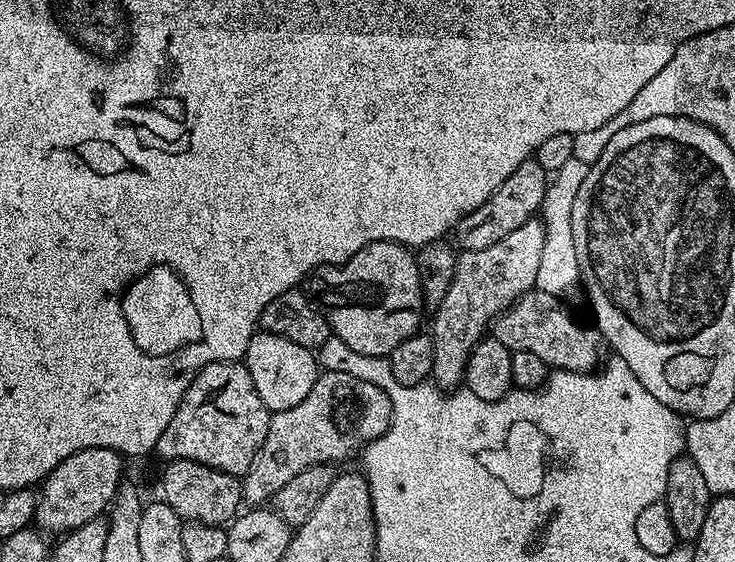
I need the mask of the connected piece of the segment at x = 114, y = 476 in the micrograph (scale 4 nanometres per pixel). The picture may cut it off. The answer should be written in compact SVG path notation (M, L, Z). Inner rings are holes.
M109 448L78 450L78 454L70 454L70 458L63 460L39 485L36 498L35 527L48 534L51 532L67 534L78 526L86 526L86 522L103 517L109 511L112 501L115 500L116 494L122 486L120 471L124 468L123 463L125 464L125 461L120 453Z

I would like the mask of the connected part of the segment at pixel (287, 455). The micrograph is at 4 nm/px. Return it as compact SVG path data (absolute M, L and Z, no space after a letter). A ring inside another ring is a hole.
M324 370L319 373L310 386L310 394L298 402L298 406L290 406L290 410L271 413L266 430L266 438L254 454L254 462L250 462L247 472L242 477L242 496L249 505L260 506L271 501L294 474L306 470L315 464L332 464L336 460L344 460L347 456L363 453L364 448L379 438L390 426L392 403L383 388L374 386L374 382L362 382L362 378L354 378L350 374L342 374L338 370Z

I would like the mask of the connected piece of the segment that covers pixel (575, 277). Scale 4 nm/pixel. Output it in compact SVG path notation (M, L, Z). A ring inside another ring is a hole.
M571 160L562 165L548 181L548 189L542 198L542 206L538 213L539 219L544 221L544 241L542 242L542 259L538 266L536 288L542 292L549 292L551 296L569 298L581 287L580 267L578 266L578 250L574 250L574 226L572 225L572 211L574 198L578 198L578 190L586 178L589 165Z

